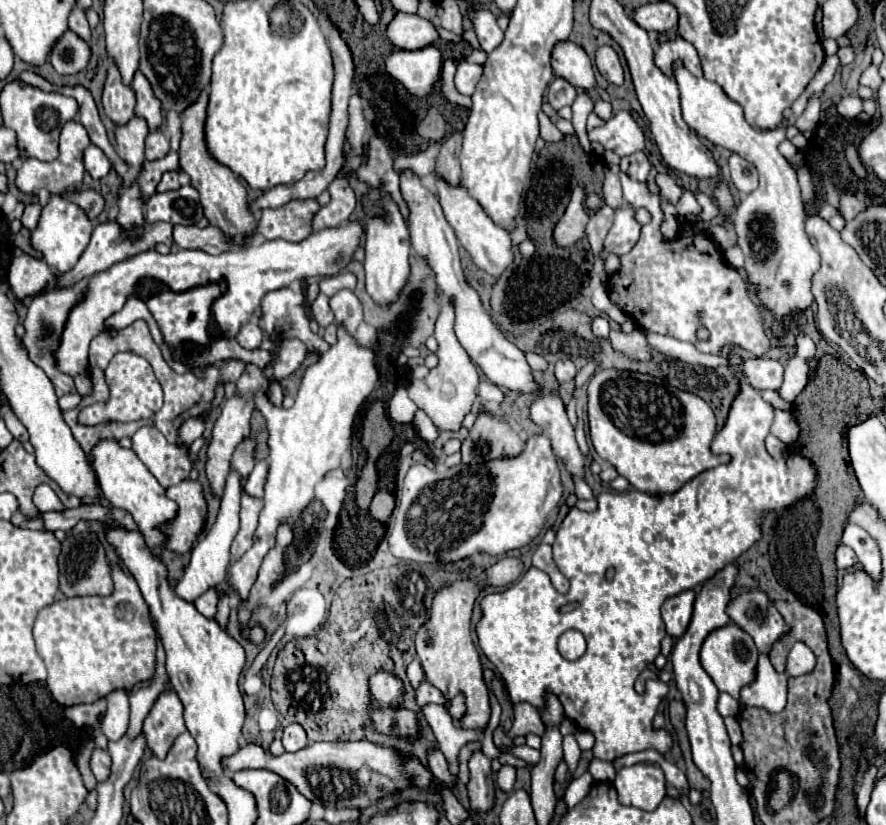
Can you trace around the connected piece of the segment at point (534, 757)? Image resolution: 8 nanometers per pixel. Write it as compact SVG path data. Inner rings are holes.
M510 746L510 748L502 748L500 752L510 752L510 754L516 754L518 758L522 758L522 760L526 760L526 762L530 762L530 764L536 764L536 762L540 762L540 752L538 750L534 750L534 748L530 748L530 746Z

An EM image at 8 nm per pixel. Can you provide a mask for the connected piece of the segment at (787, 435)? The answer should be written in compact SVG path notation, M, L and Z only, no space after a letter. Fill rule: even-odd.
M776 410L774 412L774 422L772 422L770 434L780 438L782 442L794 442L798 438L798 432L800 432L798 422L790 410Z

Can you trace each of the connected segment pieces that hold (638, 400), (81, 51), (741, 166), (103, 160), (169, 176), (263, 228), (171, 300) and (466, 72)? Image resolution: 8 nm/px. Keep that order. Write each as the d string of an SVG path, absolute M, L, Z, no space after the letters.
M604 368L598 370L588 382L588 420L590 440L598 456L610 462L630 486L642 492L676 492L696 474L726 462L728 456L714 456L710 442L716 434L716 418L712 408L696 394L668 386L664 380L650 374Z
M66 30L62 38L56 40L50 52L50 64L58 74L76 74L84 70L90 62L90 46L72 30Z
M732 154L730 160L728 160L728 164L730 164L732 184L740 192L748 194L748 192L752 192L752 190L758 188L758 172L756 172L756 168L750 162L746 162L744 158L740 158L738 154Z
M94 144L84 152L84 166L92 178L104 178L112 170L112 162L108 160L108 156Z
M170 170L170 172L164 172L162 174L162 180L158 184L158 190L160 192L166 192L166 190L176 190L178 186L180 186L178 184L178 174L174 170Z
M308 200L288 202L280 208L264 210L256 224L256 232L262 234L266 240L282 238L290 242L300 242L312 232L310 222L318 208L320 206L316 204L316 200Z
M206 284L198 288L190 288L186 292L172 292L172 290L162 290L160 294L154 294L146 300L148 310L152 312L164 344L170 348L174 360L182 360L184 356L184 342L194 342L196 345L208 346L212 342L210 338L210 314L212 314L212 302L220 296L220 286L218 284Z
M462 60L458 64L458 72L456 72L454 84L456 84L456 88L458 88L460 94L470 96L474 92L474 86L478 84L480 76L482 76L482 66L480 64L472 64L468 60Z

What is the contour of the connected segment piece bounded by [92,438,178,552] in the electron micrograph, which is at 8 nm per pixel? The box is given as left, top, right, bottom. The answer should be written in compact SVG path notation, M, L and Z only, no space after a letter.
M104 438L92 448L92 466L98 474L104 496L112 502L114 508L124 508L134 516L140 532L146 538L146 544L158 552L160 544L164 542L164 534L158 532L156 526L160 526L162 522L170 520L176 514L176 508L178 508L176 502L166 498L164 488L148 472L148 468L138 460L138 456L130 448L122 448L116 440Z

